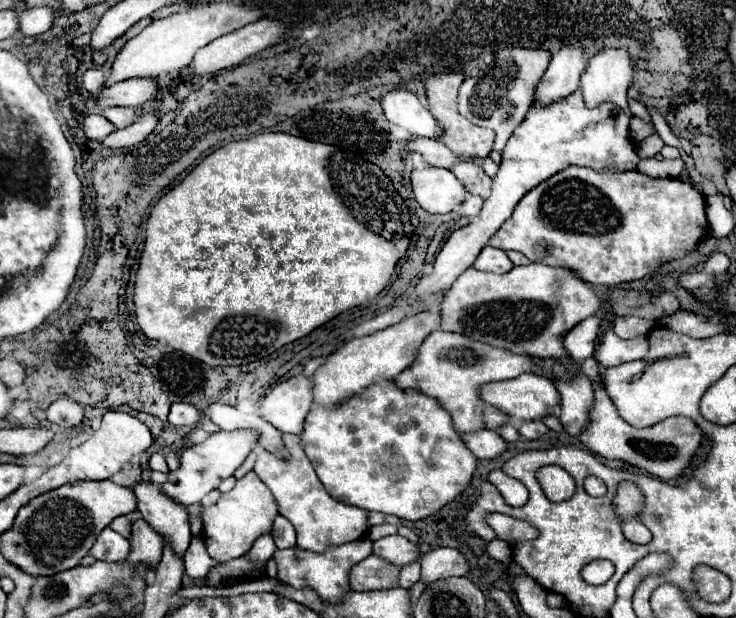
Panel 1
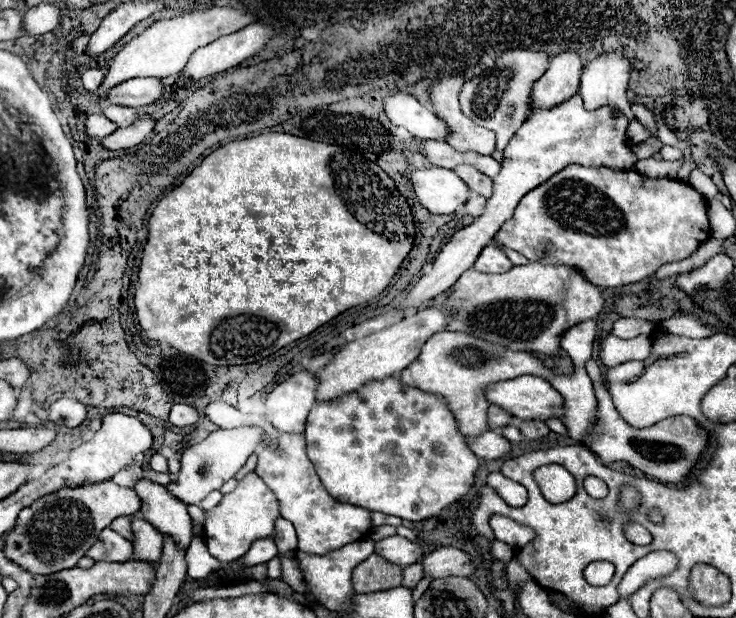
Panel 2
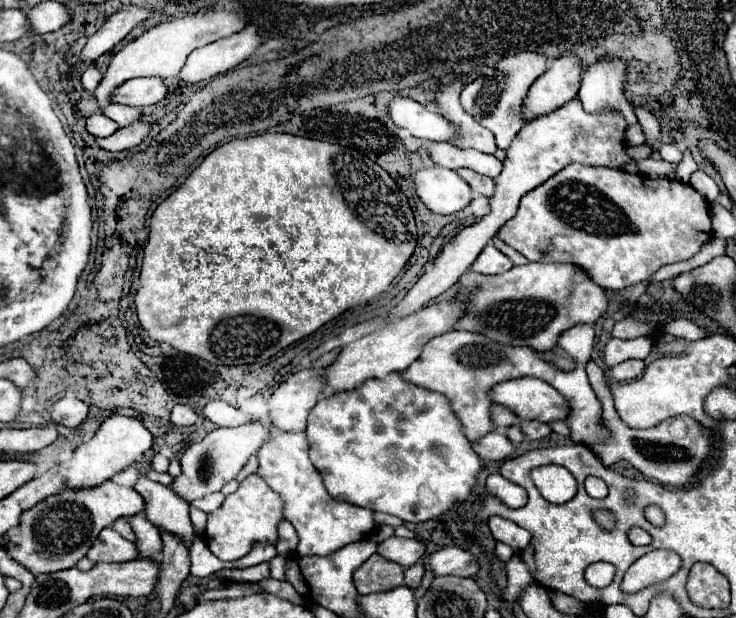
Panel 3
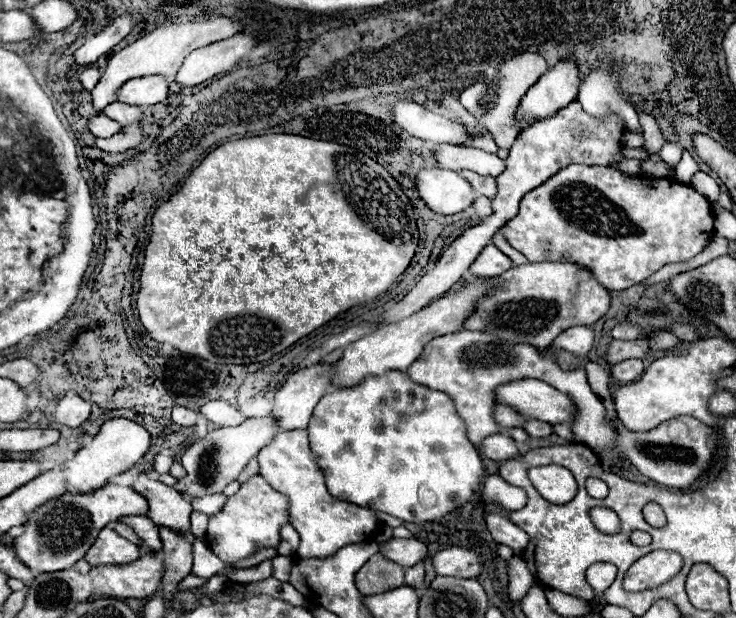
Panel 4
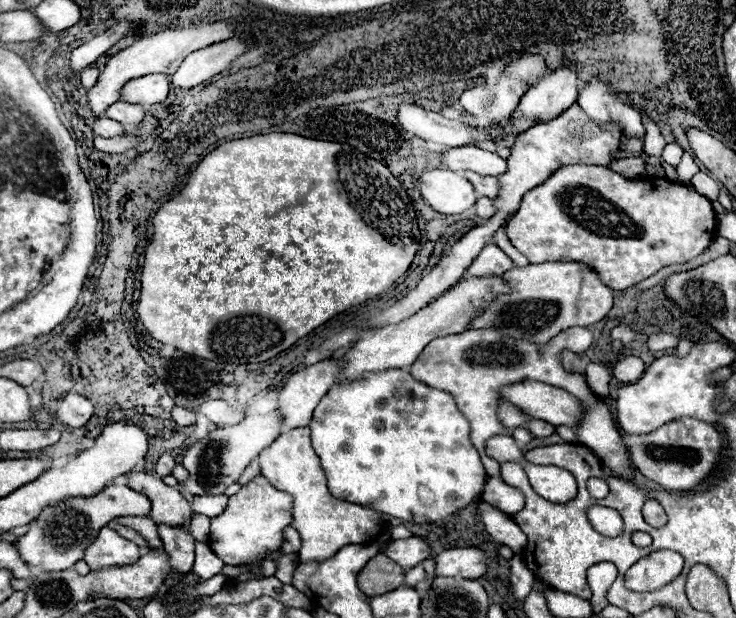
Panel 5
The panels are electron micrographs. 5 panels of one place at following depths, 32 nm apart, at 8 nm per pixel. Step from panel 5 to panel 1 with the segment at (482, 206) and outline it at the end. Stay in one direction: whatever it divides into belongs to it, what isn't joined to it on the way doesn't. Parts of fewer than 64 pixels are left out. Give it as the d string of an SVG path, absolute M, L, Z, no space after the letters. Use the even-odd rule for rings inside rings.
M468 194L468 198L460 206L460 214L462 216L476 216L476 214L480 214L482 206L484 206L484 198L474 196L474 194Z

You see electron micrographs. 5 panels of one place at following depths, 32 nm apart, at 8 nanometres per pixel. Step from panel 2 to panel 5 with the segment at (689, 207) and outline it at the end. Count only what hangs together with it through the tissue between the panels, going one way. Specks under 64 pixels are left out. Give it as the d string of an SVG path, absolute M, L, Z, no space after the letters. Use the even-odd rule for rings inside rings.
M570 164L558 168L548 180L524 194L518 212L506 226L506 234L532 264L584 262L600 272L600 278L608 288L624 290L666 266L684 264L702 254L716 236L716 214L708 198L666 178L630 180L606 166Z

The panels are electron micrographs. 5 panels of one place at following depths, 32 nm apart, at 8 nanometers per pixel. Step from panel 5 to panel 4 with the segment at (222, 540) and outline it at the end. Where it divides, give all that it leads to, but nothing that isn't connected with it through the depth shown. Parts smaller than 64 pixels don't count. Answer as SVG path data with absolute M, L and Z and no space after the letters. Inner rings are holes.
M252 476L248 482L240 486L236 494L228 496L226 506L218 514L210 516L206 542L212 548L212 552L228 564L250 558L262 548L278 548L280 528L290 522L288 506L288 496L276 492L262 476Z

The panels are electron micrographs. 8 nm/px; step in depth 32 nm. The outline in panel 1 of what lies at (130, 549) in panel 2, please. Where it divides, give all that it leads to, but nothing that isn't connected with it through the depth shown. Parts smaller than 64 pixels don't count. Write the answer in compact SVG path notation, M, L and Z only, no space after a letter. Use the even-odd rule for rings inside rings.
M104 528L96 544L90 548L90 556L104 562L124 562L128 554L130 554L130 542L110 528Z

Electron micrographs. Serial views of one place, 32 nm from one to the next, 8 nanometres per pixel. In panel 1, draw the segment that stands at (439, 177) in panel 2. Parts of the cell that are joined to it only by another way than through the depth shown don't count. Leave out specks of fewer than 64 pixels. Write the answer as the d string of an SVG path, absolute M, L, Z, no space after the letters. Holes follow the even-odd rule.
M424 168L410 174L418 204L430 214L450 214L466 200L468 190L446 168Z

